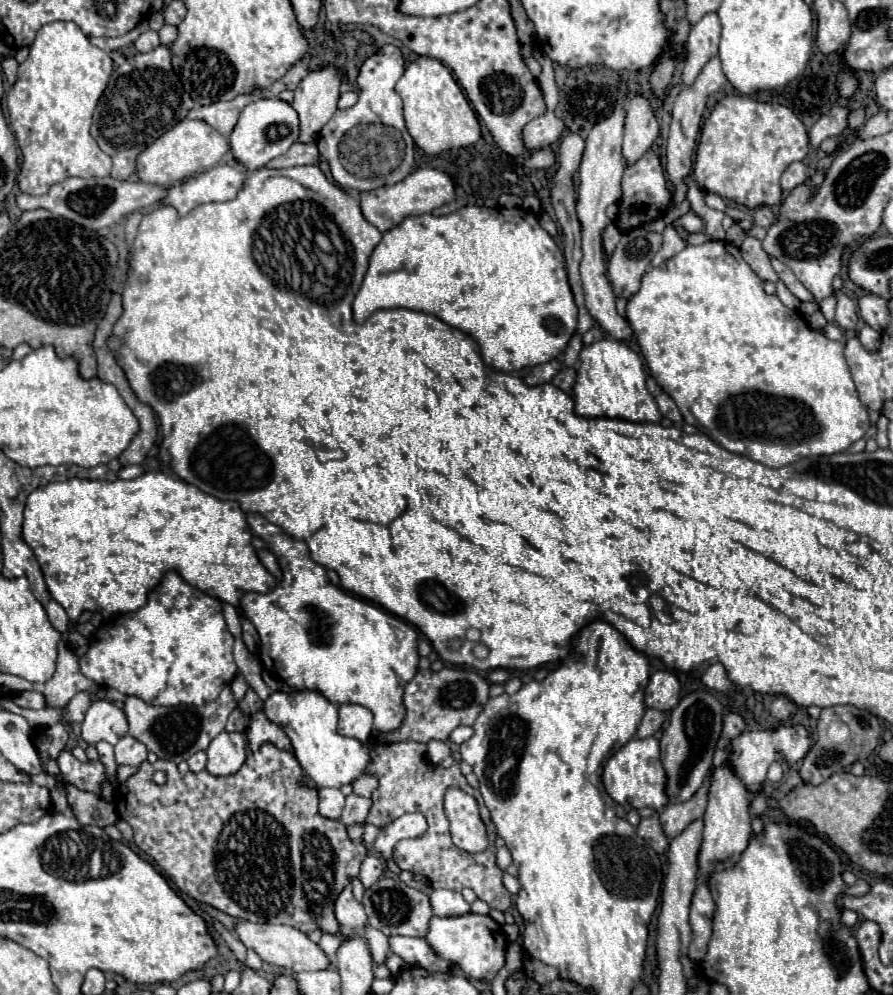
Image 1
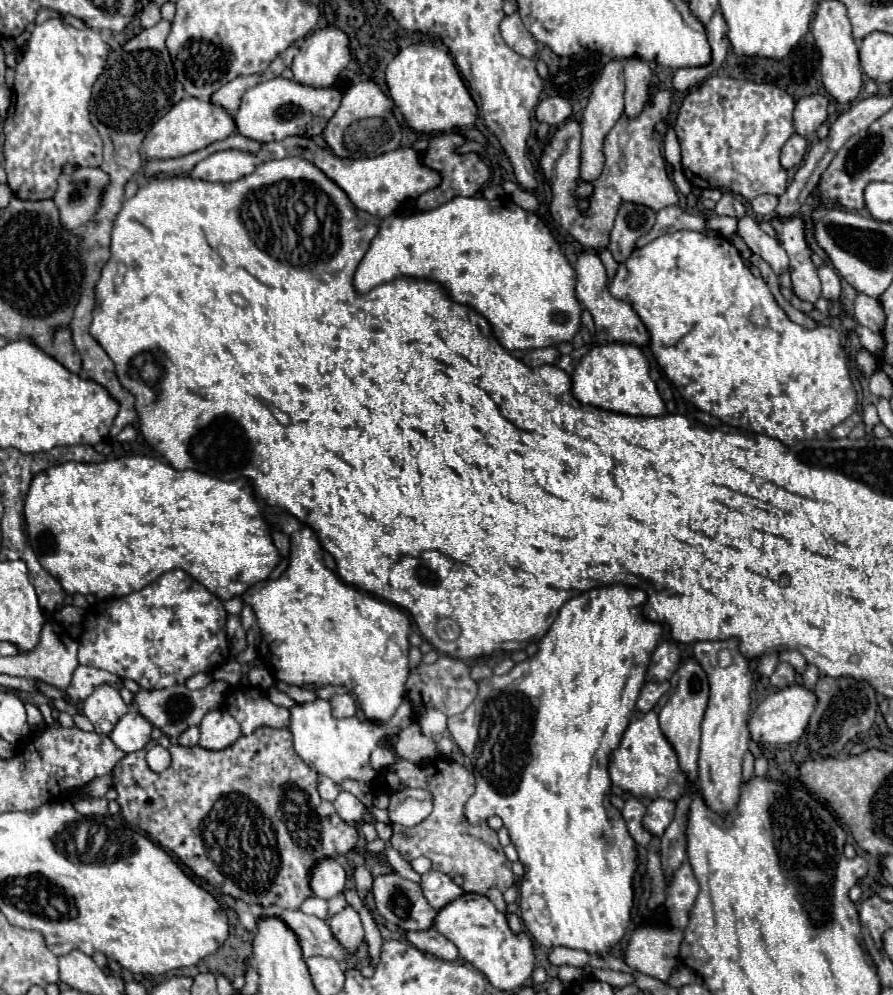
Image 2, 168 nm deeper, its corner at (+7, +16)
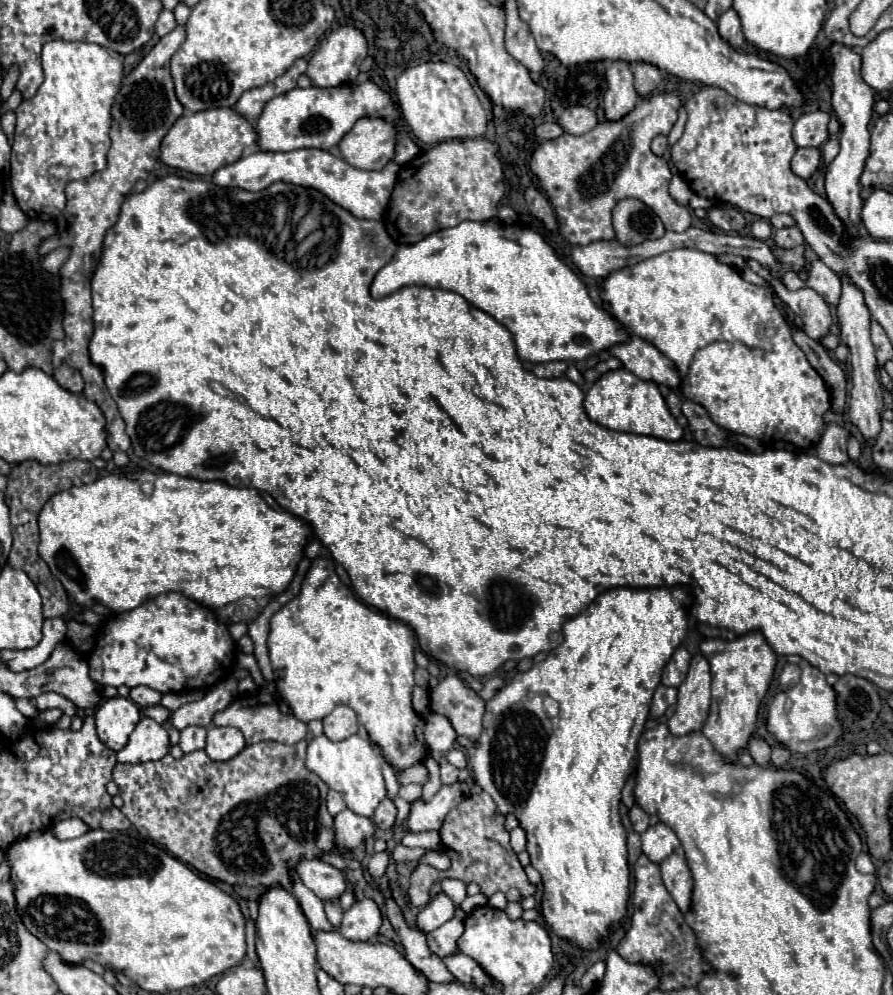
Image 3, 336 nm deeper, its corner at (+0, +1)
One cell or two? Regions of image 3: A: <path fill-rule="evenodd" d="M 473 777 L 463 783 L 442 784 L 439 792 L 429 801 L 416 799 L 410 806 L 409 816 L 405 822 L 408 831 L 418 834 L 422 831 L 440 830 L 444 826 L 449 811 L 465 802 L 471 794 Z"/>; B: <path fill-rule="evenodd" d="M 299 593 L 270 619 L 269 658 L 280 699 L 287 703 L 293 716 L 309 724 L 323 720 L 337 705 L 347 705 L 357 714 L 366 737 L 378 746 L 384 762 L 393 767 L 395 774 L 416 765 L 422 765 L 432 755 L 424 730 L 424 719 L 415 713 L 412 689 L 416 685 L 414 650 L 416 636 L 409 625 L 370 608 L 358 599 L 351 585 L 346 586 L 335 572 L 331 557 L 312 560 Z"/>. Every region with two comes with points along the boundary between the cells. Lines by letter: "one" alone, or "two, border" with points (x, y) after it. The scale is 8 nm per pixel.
A: one
B: one

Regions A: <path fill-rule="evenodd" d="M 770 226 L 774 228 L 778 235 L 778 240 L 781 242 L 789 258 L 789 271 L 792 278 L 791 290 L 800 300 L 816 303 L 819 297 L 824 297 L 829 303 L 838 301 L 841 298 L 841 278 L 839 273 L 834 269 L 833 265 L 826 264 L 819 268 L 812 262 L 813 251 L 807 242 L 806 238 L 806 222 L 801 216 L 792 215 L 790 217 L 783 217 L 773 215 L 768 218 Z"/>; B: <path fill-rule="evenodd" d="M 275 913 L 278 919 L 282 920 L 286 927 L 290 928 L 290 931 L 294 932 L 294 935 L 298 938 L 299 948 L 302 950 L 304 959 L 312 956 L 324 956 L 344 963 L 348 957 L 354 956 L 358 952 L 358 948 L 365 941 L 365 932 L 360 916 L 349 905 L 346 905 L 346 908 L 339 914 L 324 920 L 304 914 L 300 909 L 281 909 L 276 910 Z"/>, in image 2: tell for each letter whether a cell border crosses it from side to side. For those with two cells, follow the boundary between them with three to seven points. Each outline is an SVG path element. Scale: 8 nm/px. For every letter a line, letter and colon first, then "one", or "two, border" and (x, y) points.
A: two, border (817, 268), (820, 282), (821, 296)
B: two, border (328, 919), (331, 934), (348, 956)

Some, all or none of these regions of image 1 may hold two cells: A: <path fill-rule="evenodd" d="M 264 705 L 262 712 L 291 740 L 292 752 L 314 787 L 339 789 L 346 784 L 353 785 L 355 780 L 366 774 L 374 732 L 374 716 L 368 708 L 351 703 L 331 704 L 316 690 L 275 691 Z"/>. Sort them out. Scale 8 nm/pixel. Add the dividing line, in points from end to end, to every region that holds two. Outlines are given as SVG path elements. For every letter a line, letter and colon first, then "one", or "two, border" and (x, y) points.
A: two, border (338, 705), (337, 730), (342, 735), (356, 737), (369, 742)

